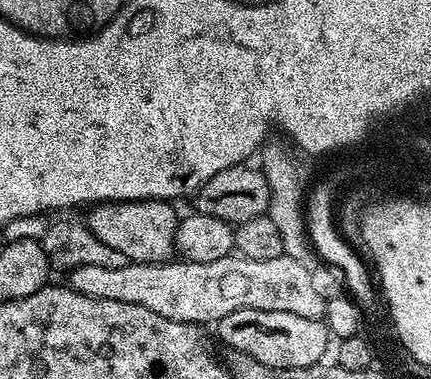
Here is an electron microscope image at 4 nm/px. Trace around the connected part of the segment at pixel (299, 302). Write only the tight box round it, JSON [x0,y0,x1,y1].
[69,254,324,326]

